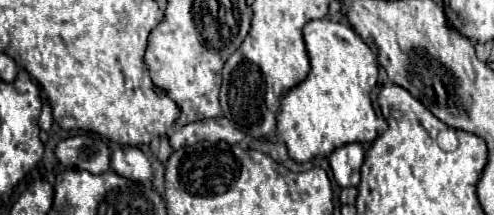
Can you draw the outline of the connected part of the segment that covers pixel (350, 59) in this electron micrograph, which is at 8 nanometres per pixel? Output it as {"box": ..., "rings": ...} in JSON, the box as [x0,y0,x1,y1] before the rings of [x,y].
{"box":[277,17,387,163],"rings":[[[327,17],[309,21],[303,35],[311,71],[303,83],[281,97],[277,115],[277,131],[289,149],[289,157],[305,163],[347,143],[373,143],[387,129],[387,121],[375,113],[371,103],[371,91],[379,75],[375,51],[349,25]]]}

